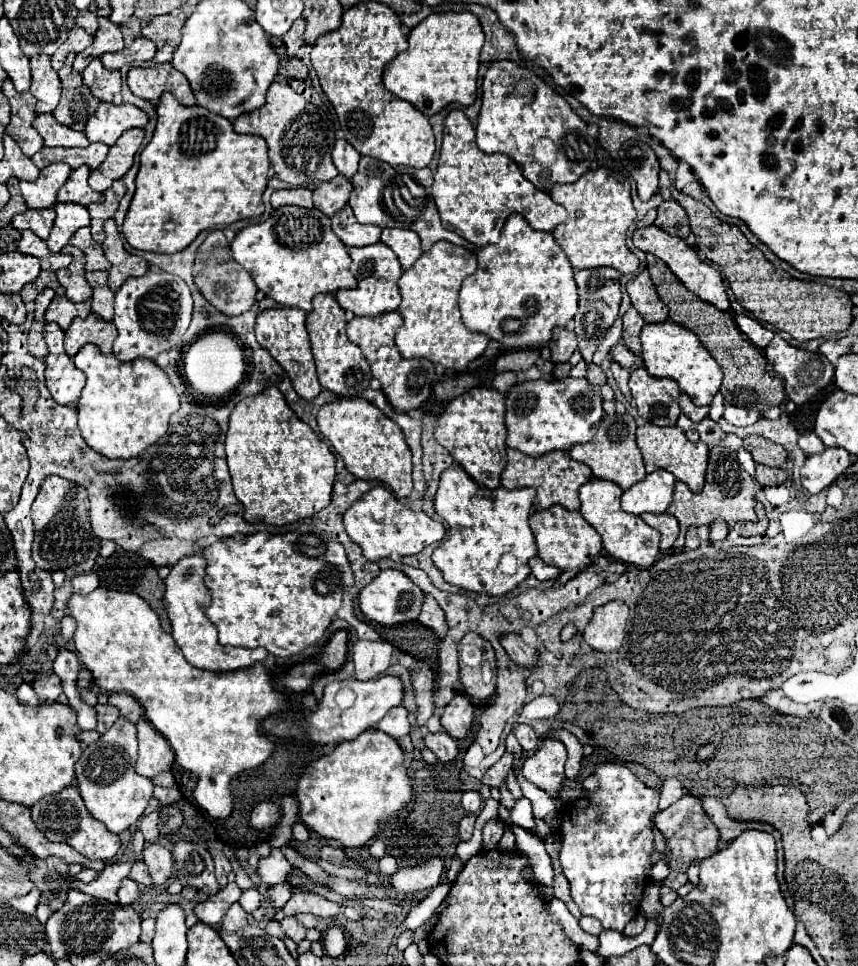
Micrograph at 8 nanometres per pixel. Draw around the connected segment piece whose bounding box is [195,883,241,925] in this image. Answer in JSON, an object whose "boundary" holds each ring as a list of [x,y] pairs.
{"boundary":[[[227,883],[227,887],[223,887],[221,893],[211,895],[205,901],[199,901],[195,905],[195,915],[199,917],[199,921],[207,925],[219,925],[227,909],[239,899],[239,895],[241,895],[241,889],[237,887],[237,883]]]}

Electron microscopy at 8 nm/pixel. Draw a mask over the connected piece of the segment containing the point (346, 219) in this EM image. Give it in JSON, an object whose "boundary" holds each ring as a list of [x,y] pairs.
{"boundary":[[[345,205],[341,211],[337,211],[333,217],[331,217],[331,223],[333,223],[333,231],[335,235],[347,245],[347,247],[367,247],[367,245],[373,245],[379,241],[379,235],[381,235],[381,227],[377,225],[361,225],[351,207]]]}

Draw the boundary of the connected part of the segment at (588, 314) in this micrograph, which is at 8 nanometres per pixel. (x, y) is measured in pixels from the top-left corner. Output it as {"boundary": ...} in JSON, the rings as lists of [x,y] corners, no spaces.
{"boundary":[[[597,267],[597,269],[583,269],[575,271],[575,281],[579,289],[579,311],[575,315],[575,333],[579,339],[579,351],[587,363],[591,363],[591,357],[597,349],[597,345],[603,341],[607,329],[613,325],[613,321],[619,315],[619,303],[621,303],[621,289],[619,289],[619,273],[611,267]]]}

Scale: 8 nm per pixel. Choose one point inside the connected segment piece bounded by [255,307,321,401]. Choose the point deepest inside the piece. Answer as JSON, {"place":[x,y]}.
{"place":[281,331]}

